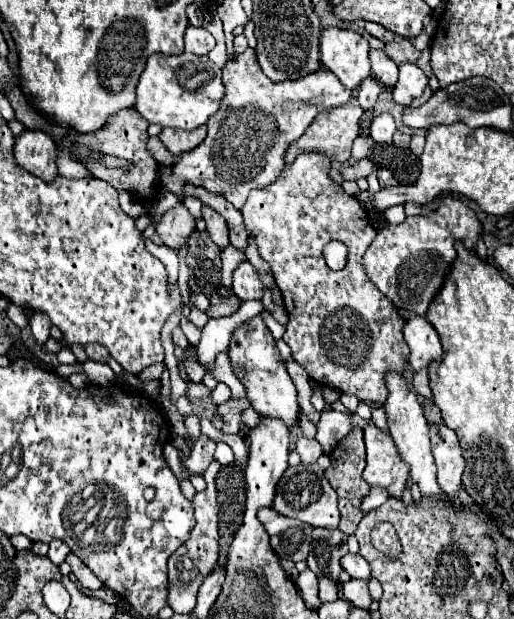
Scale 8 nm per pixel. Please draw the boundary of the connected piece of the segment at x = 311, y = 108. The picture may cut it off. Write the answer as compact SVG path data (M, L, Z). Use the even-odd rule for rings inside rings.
M254 49L228 59L222 67L222 77L226 97L220 111L208 119L208 135L198 149L180 155L166 189L182 195L182 185L190 181L226 197L236 209L242 209L252 189L262 189L276 181L284 169L284 153L290 143L304 135L318 113L348 103L350 91L326 69L318 69L296 81L276 83L262 73Z

